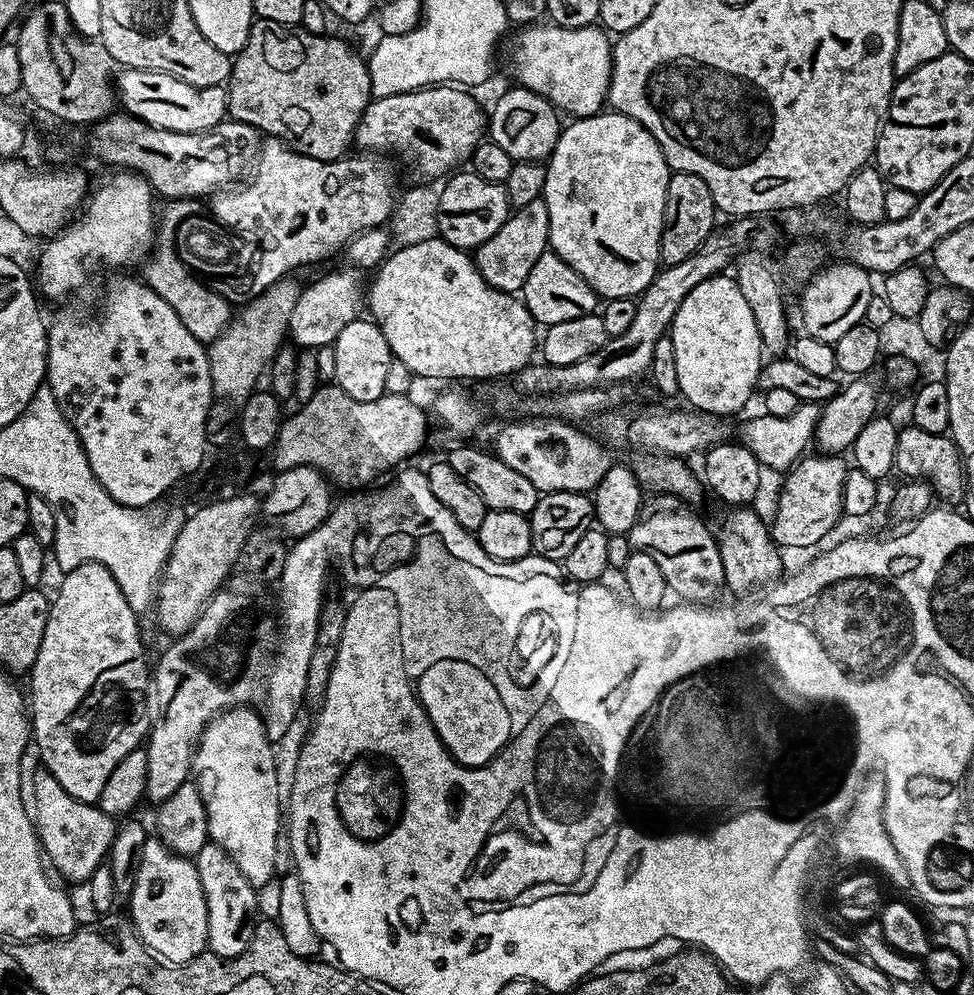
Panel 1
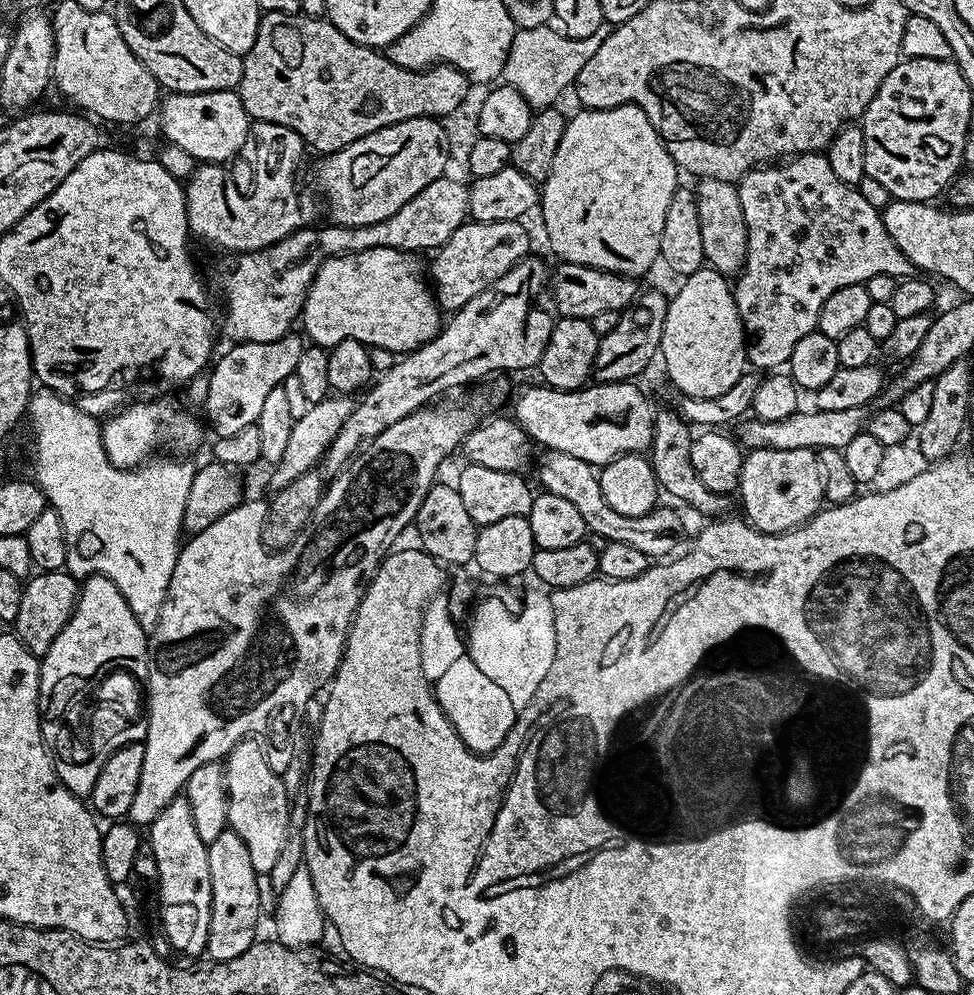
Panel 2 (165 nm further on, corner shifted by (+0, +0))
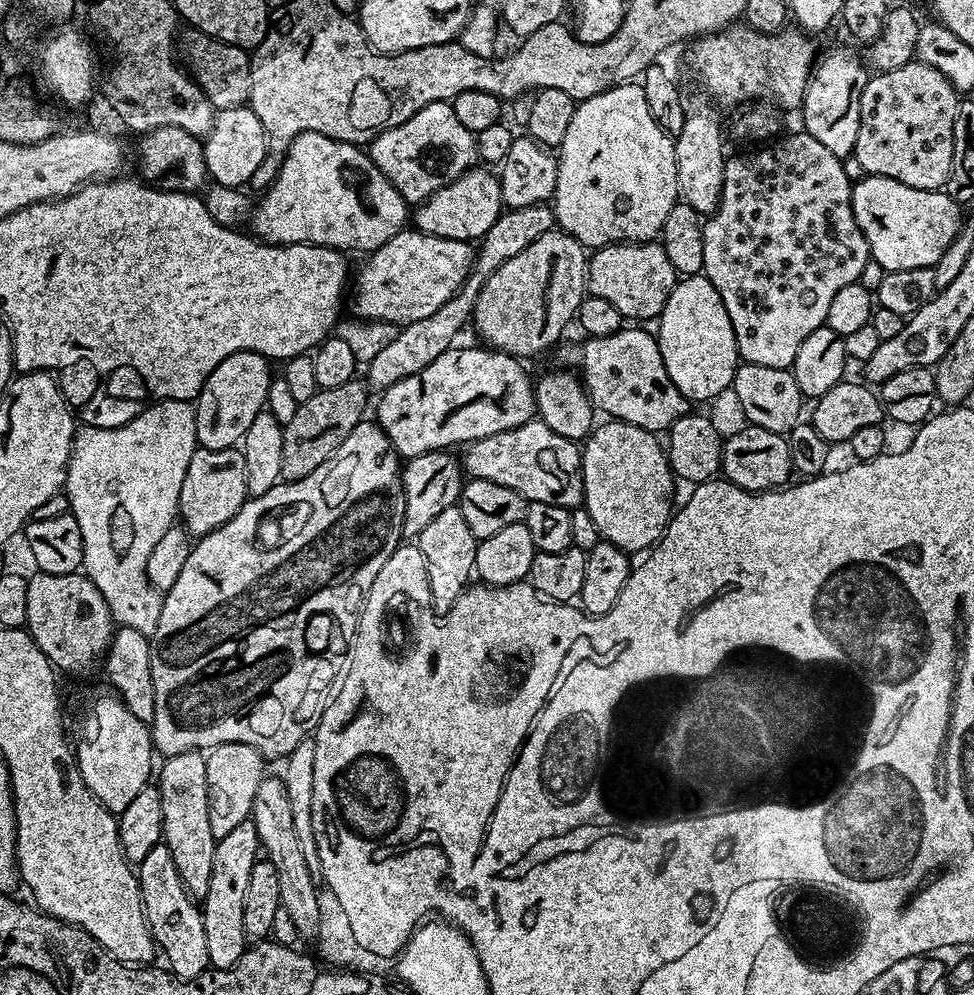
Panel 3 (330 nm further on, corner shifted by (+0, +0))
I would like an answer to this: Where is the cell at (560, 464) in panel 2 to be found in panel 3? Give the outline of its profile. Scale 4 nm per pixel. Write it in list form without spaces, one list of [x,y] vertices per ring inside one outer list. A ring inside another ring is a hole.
[[[539,418],[527,420],[514,430],[490,434],[490,438],[475,440],[463,449],[462,468],[471,479],[498,482],[510,486],[528,502],[550,502],[550,506],[579,508],[584,503],[581,445],[554,434]]]

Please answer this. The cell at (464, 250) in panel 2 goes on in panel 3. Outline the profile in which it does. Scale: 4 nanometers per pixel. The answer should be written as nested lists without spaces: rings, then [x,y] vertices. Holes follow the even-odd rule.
[[[405,230],[398,233],[386,246],[367,253],[364,265],[360,273],[355,273],[354,283],[351,285],[350,308],[357,317],[362,320],[385,320],[397,326],[408,325],[421,321],[441,310],[450,298],[454,298],[456,292],[466,282],[472,269],[474,248],[467,240],[455,240],[454,238],[438,238],[434,234],[426,234],[415,230]]]

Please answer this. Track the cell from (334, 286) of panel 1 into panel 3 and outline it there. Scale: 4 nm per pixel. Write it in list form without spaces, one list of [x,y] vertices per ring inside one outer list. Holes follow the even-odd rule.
[[[252,351],[232,354],[218,364],[194,400],[196,443],[199,447],[222,450],[237,447],[243,441],[246,430],[250,430],[250,422],[265,411],[268,403],[268,391],[274,379],[270,368],[264,356]]]

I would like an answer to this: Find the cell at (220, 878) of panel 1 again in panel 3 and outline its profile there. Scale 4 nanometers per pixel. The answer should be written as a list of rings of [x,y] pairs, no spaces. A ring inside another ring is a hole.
[[[250,818],[216,842],[210,886],[202,901],[203,926],[206,928],[206,946],[210,955],[208,961],[215,968],[231,968],[248,947],[243,929],[243,903],[250,870],[259,850],[257,828]]]

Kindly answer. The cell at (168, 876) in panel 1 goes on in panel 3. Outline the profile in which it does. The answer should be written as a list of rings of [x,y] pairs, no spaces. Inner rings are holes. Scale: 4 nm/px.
[[[197,750],[183,752],[167,757],[164,765],[158,768],[158,787],[162,798],[162,830],[164,831],[162,842],[170,850],[174,857],[174,866],[178,866],[178,874],[182,878],[185,890],[193,901],[203,901],[210,886],[211,870],[213,869],[214,850],[217,840],[214,834],[210,834],[210,806],[208,805],[208,787],[206,786],[206,762],[205,753]]]

